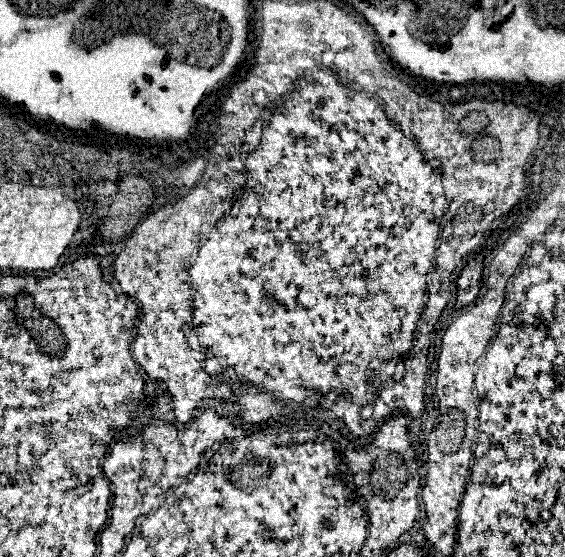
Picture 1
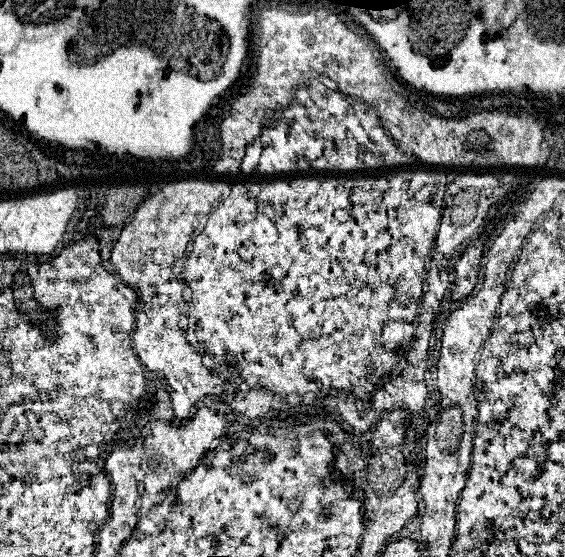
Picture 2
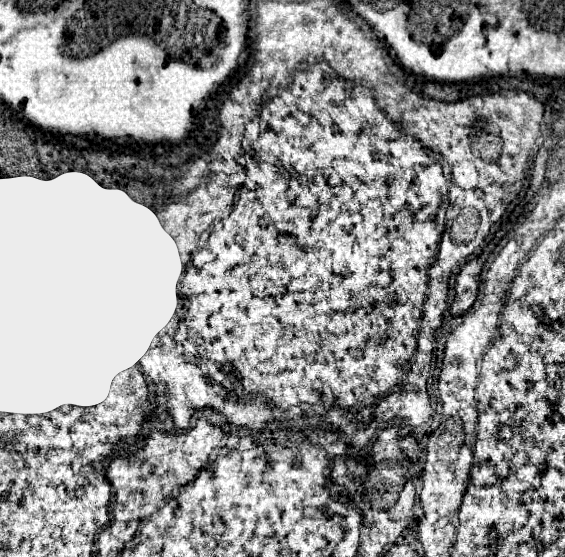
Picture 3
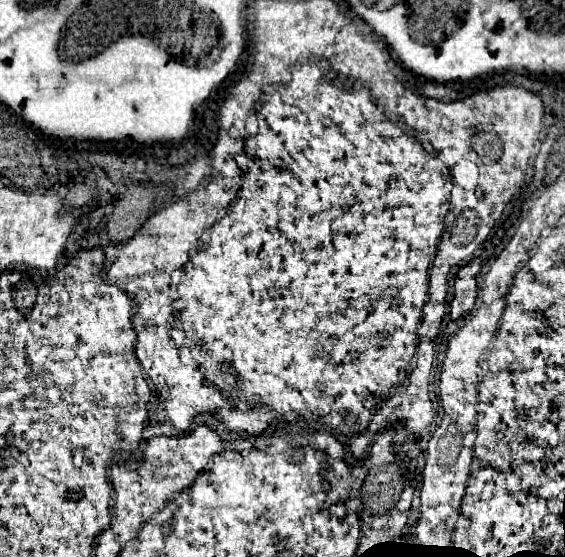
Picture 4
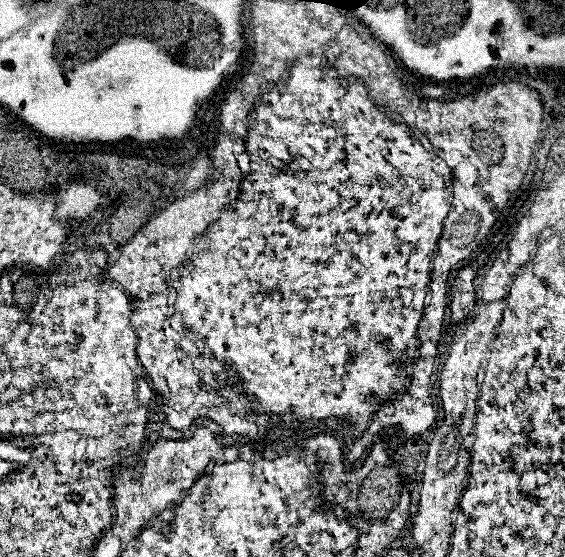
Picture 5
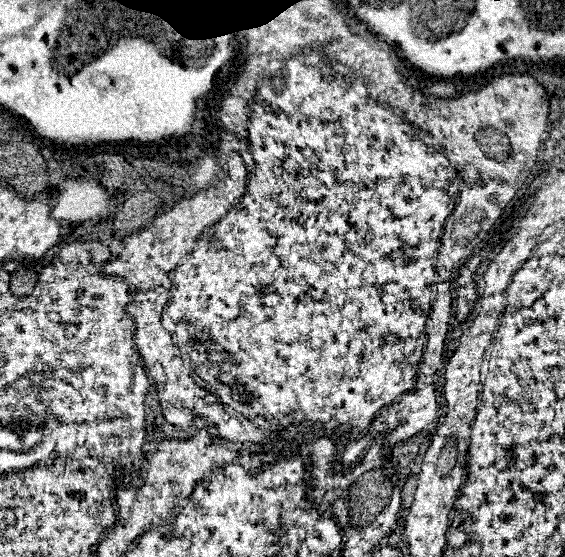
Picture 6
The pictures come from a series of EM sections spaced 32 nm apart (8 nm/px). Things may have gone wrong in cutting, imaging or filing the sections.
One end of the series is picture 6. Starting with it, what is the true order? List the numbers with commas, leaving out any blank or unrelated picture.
6, 5, 4, 3, 2, 1

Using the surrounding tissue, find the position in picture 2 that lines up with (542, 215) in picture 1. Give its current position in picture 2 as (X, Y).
(541, 197)

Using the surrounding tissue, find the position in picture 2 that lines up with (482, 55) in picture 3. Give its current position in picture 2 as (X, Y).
(483, 68)

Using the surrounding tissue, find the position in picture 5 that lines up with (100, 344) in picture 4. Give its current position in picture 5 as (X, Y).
(100, 344)

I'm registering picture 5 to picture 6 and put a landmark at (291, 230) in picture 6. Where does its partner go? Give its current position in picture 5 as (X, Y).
(288, 231)

